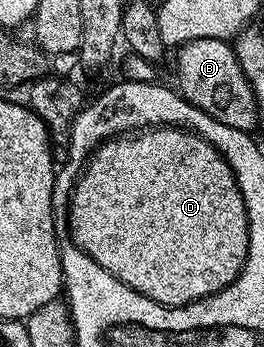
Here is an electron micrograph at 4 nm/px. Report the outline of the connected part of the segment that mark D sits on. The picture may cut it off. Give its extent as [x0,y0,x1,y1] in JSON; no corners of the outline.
[70,126,248,306]

